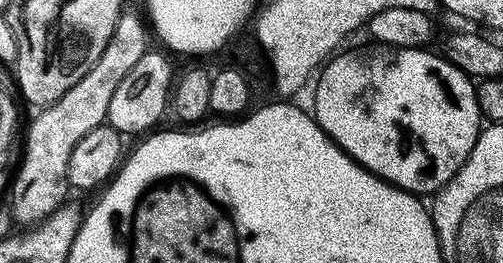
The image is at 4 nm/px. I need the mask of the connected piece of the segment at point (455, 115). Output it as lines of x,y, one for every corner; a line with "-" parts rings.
374,47
376,49
368,49
365,53
344,53
333,56
319,70
316,85
316,109
314,108
314,116
320,122
320,128
352,158
360,165
364,166
369,173
375,173
383,181
388,181
391,185
396,185
399,189
404,189
408,193
417,195
435,194
439,189
449,181
457,171
462,167
462,163
470,155
470,151
474,147
476,138
480,135
482,128
482,118
480,108
476,102
476,85
473,78
467,77
458,67
454,67
449,63
447,57
439,52
430,52
427,48
415,49
399,49
389,47

